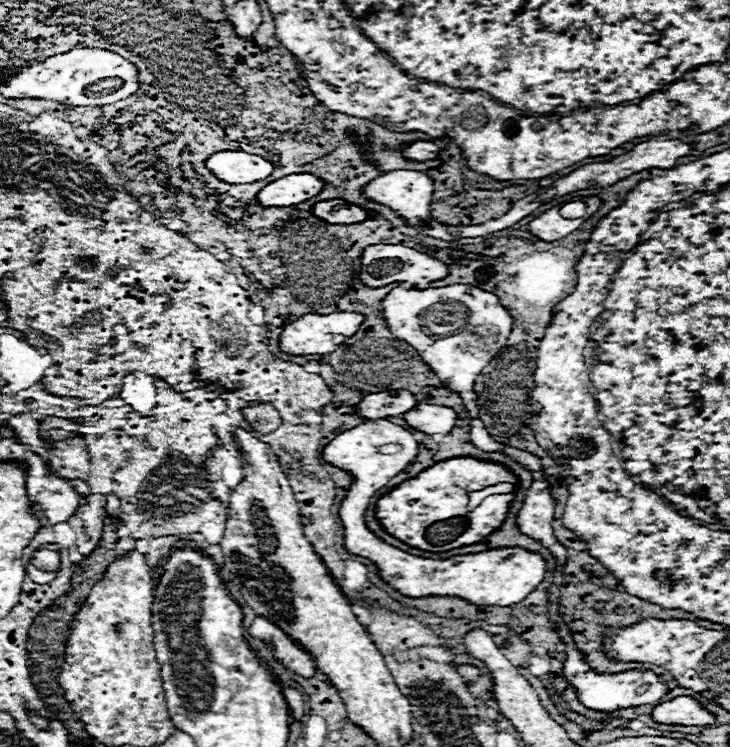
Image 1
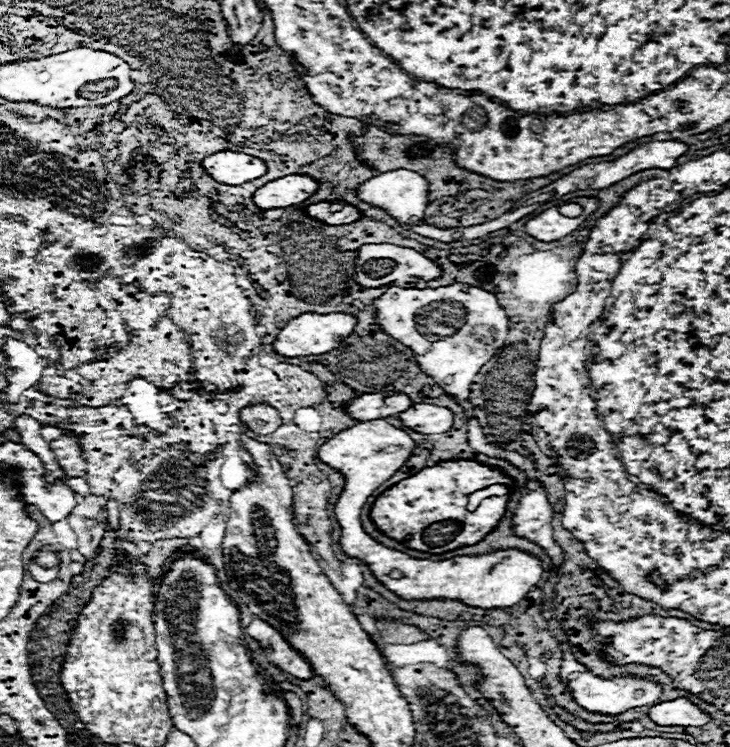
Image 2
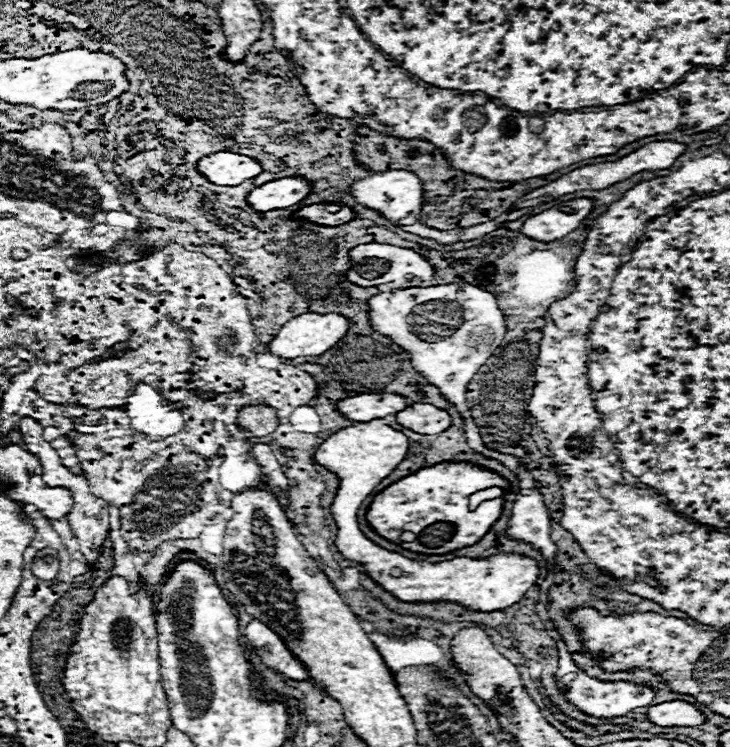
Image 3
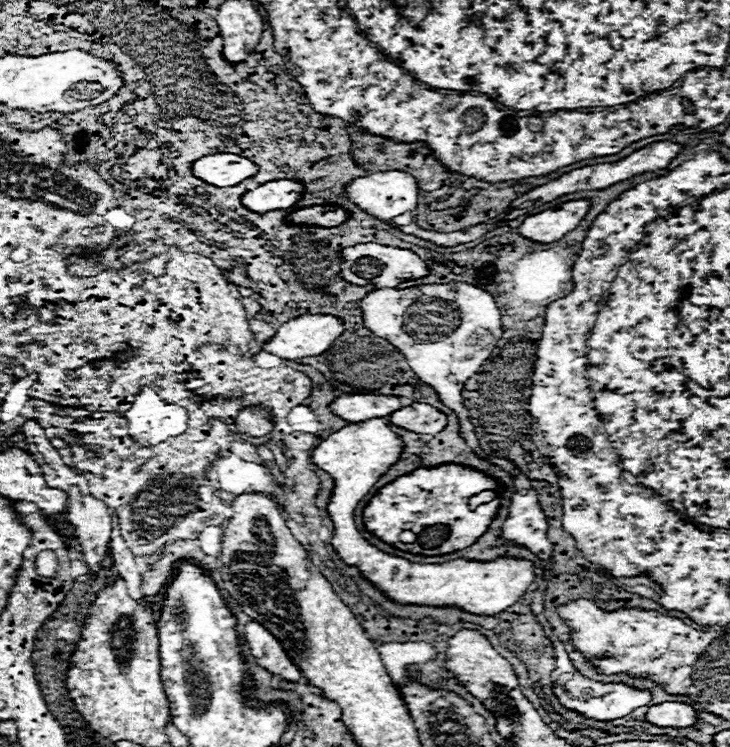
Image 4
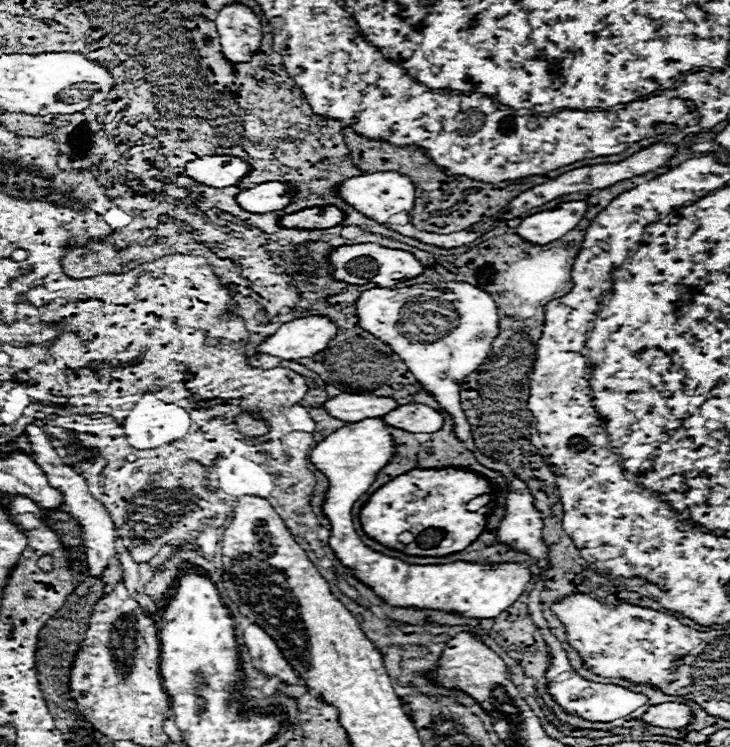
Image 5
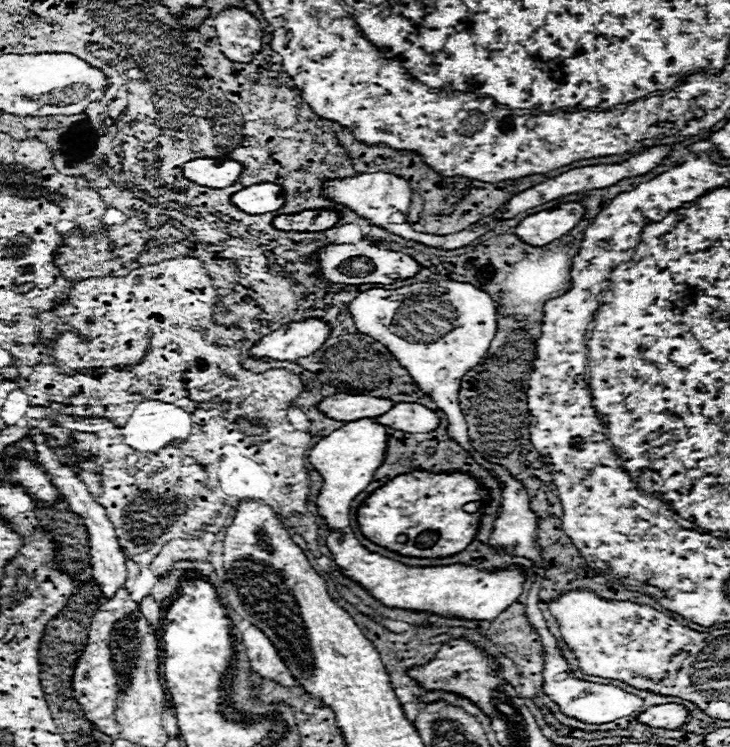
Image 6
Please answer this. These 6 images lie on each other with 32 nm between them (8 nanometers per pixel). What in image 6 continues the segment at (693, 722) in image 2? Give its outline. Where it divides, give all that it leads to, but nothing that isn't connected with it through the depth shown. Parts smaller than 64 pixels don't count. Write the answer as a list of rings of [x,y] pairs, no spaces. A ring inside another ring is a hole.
[[[658,704],[650,706],[646,712],[642,712],[636,720],[640,724],[652,726],[652,728],[664,728],[664,730],[676,730],[680,728],[688,718],[688,710],[678,704]]]

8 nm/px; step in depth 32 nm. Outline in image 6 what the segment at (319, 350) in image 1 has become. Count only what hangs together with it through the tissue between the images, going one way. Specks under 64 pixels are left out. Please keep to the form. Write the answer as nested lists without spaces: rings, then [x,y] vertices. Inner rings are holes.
[[[302,320],[280,326],[278,330],[266,334],[260,342],[250,348],[250,358],[262,360],[288,360],[294,362],[298,358],[310,356],[316,348],[322,348],[328,338],[330,328],[322,320]]]

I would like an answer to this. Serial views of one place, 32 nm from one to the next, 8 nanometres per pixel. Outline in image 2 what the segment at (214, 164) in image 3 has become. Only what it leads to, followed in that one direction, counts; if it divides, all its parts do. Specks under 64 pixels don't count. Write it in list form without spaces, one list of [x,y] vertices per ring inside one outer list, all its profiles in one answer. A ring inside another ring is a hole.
[[[230,150],[206,156],[202,160],[202,168],[218,184],[230,184],[230,186],[256,180],[266,172],[266,164],[262,164],[262,160]]]

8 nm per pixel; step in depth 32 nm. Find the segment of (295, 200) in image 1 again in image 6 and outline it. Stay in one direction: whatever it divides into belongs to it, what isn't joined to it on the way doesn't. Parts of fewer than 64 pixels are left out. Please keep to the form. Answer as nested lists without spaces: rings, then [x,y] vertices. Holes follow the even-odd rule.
[[[254,184],[250,188],[242,188],[240,192],[230,196],[230,202],[248,214],[266,214],[274,212],[284,204],[284,198],[280,196],[282,188],[278,184]]]

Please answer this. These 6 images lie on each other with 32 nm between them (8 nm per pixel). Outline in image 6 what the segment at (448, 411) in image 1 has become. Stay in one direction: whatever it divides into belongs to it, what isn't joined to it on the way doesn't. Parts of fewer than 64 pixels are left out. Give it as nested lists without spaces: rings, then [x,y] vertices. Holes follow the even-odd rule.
[[[394,404],[388,412],[376,416],[374,420],[386,428],[410,434],[432,432],[440,424],[438,414],[430,408],[424,408],[422,404]]]

